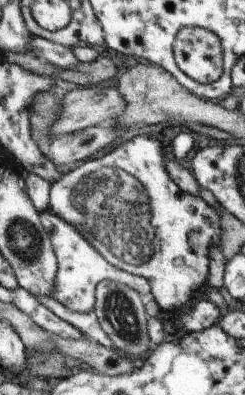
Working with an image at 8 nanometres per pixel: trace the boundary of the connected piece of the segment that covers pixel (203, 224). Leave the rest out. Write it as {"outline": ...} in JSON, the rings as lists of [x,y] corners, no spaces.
{"outline":[[[149,135],[124,142],[97,160],[87,160],[51,184],[48,211],[70,223],[109,262],[148,279],[160,312],[173,317],[186,302],[207,286],[210,247],[221,248],[223,233],[219,212],[199,194],[182,191],[167,173],[161,144]]]}

